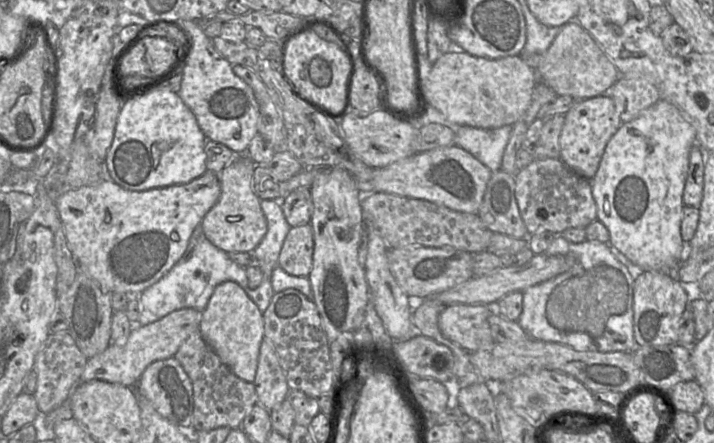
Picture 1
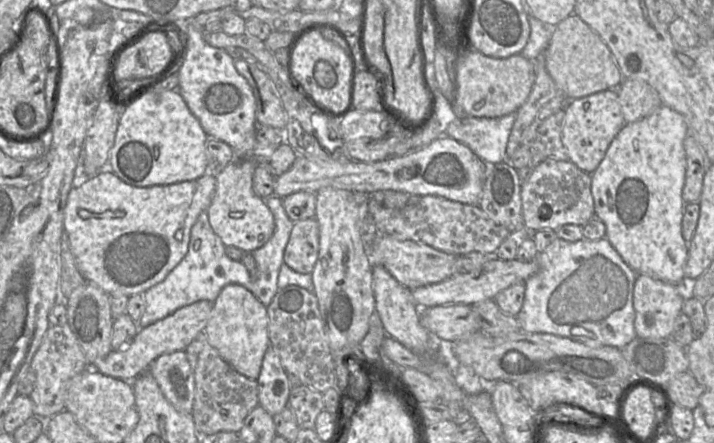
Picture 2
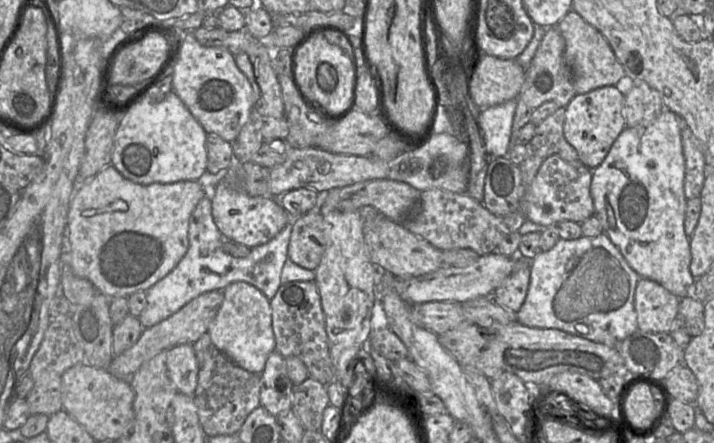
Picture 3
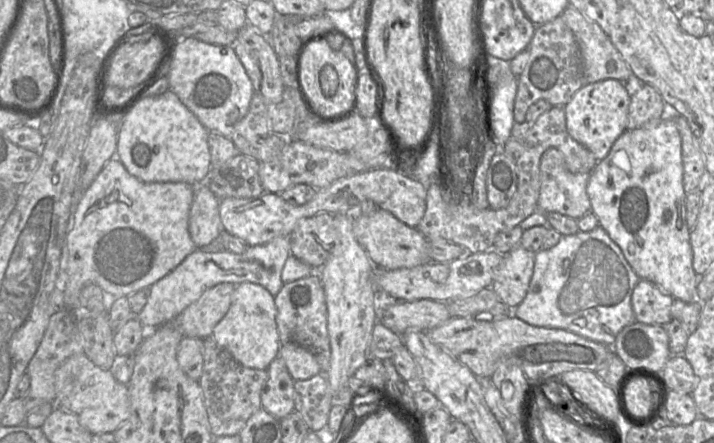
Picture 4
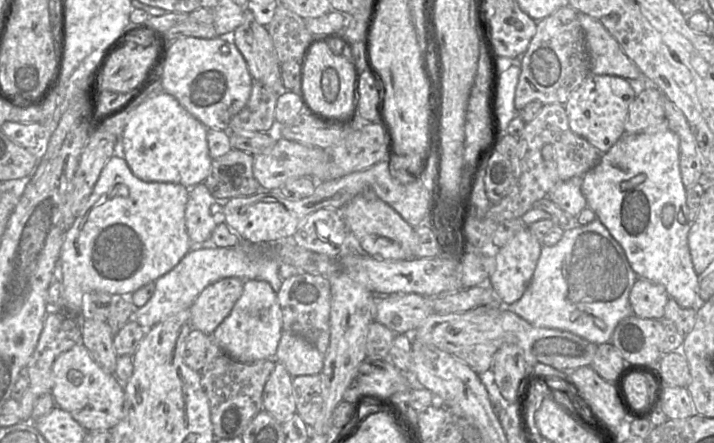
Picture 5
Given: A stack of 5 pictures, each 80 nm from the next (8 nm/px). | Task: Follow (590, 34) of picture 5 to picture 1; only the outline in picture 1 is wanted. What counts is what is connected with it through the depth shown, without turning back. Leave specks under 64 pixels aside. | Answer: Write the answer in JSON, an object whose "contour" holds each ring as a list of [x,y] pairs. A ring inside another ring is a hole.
{"contour":[[[570,21],[548,50],[542,55],[521,55],[537,71],[537,82],[544,82],[558,96],[571,96],[583,100],[599,95],[611,88],[619,79],[619,71],[599,48],[592,36],[577,22]]]}

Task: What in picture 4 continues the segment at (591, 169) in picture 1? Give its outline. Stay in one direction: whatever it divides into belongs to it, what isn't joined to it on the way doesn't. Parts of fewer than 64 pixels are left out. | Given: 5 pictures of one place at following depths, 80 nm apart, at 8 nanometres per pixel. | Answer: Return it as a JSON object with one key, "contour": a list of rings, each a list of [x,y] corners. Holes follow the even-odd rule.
{"contour":[[[616,79],[583,85],[564,106],[569,135],[589,149],[598,161],[603,160],[618,137],[626,130],[631,100],[625,86]]]}

